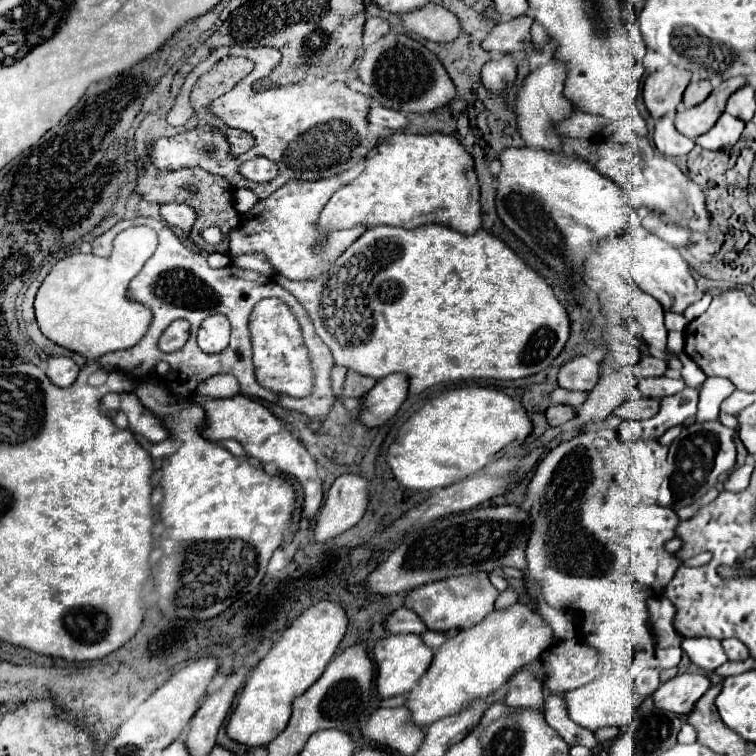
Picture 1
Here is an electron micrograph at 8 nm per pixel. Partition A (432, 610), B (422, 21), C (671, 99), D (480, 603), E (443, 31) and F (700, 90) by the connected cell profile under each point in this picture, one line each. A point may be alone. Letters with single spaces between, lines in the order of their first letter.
A D
B E
C
F

